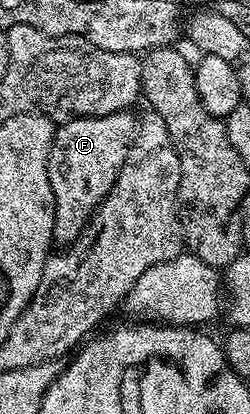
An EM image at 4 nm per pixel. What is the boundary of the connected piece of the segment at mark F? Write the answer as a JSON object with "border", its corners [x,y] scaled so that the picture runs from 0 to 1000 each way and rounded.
{"border":[[[528,266],[444,273],[428,283],[272,287],[212,321],[212,357],[196,362],[196,435],[220,466],[216,580],[272,592],[300,585],[356,539],[376,510],[428,476],[476,408],[548,329],[552,280]]]}

